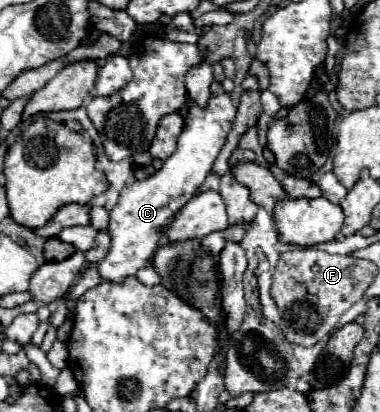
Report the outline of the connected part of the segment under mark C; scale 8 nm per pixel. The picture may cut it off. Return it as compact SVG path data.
M229 93L213 95L205 107L191 101L179 135L177 151L165 159L163 167L155 175L143 181L135 181L121 191L119 203L111 211L111 249L107 257L97 263L97 269L105 281L121 283L121 279L135 275L141 267L149 265L155 249L159 247L161 231L169 225L169 219L173 219L173 215L195 195L199 185L209 175L213 161L223 149L235 123L235 111L237 109Z

